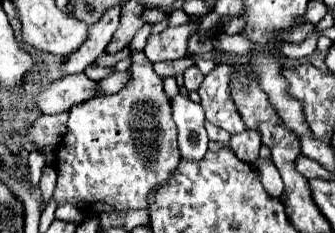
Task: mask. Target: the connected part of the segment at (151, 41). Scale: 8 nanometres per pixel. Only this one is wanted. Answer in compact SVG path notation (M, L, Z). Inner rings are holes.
M191 16L185 26L179 28L167 28L161 34L151 34L147 38L145 56L151 62L163 62L163 60L179 60L187 56L187 38L191 32L197 32L201 24L201 18Z

